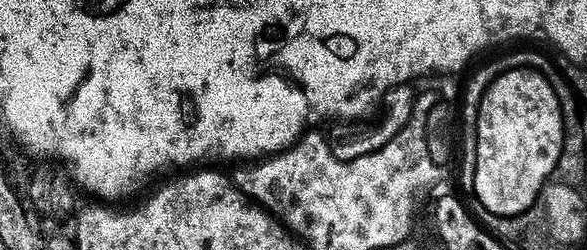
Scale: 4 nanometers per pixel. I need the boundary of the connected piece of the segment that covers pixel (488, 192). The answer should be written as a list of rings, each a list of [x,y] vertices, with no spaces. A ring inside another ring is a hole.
[[[521,68],[504,71],[486,89],[479,105],[478,126],[476,127],[476,165],[473,196],[477,204],[483,205],[496,215],[511,217],[520,215],[540,195],[544,183],[560,159],[564,127],[562,112],[557,102],[556,92],[548,79],[537,69]]]

